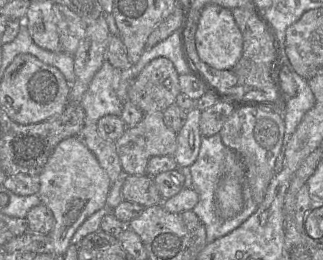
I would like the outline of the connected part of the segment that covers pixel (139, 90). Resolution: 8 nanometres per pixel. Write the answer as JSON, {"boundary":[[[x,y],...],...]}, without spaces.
{"boundary":[[[165,57],[151,60],[130,85],[126,99],[143,114],[162,113],[180,93],[179,74]]]}

